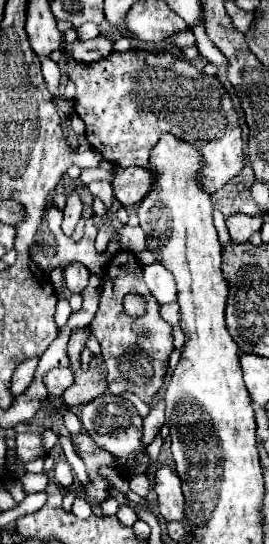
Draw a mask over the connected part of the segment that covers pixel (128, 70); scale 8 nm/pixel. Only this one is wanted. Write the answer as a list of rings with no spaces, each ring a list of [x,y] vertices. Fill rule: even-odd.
[[[125,51],[125,53],[109,53],[107,57],[101,57],[95,63],[79,63],[69,53],[67,57],[67,77],[77,85],[75,93],[75,113],[85,121],[87,125],[87,141],[103,155],[105,161],[117,165],[117,167],[151,167],[149,151],[159,141],[159,135],[171,133],[179,139],[193,139],[193,147],[199,149],[203,167],[197,173],[197,179],[201,187],[213,195],[217,189],[221,189],[227,181],[231,181],[235,175],[243,169],[243,139],[241,129],[237,123],[237,113],[233,109],[233,103],[221,85],[217,77],[211,77],[203,71],[197,71],[189,61],[175,57],[171,51]]]

